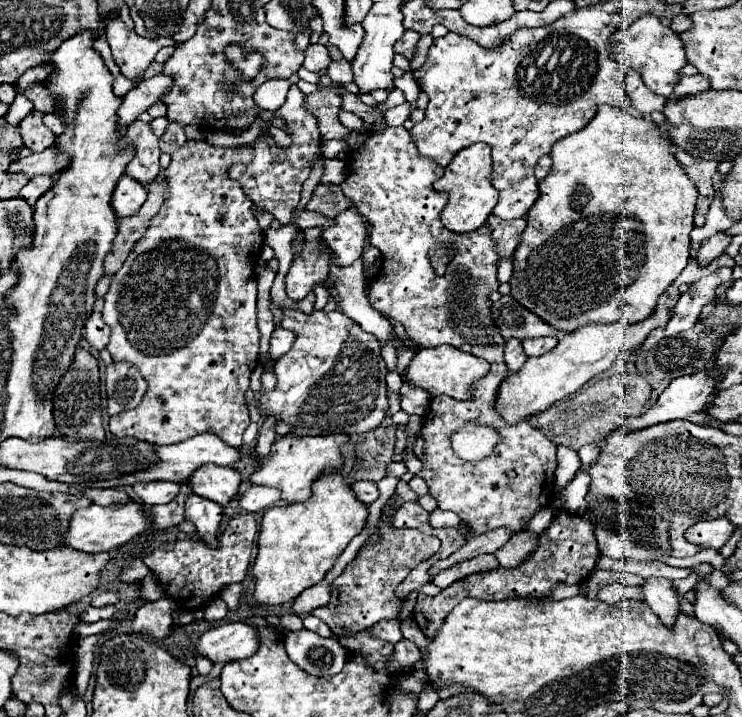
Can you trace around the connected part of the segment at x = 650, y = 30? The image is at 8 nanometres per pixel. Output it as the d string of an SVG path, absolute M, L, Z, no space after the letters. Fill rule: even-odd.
M642 16L626 26L622 26L612 36L612 54L616 62L630 64L642 78L642 82L664 98L672 96L674 86L678 84L678 70L686 66L686 52L680 36L664 26L656 16Z

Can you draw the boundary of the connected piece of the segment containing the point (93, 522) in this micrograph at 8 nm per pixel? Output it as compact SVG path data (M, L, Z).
M132 500L124 506L114 506L114 508L90 504L88 508L76 510L76 514L72 514L68 534L64 534L64 544L68 548L74 548L74 550L80 550L80 552L86 552L86 554L112 552L118 546L124 546L124 544L132 542L146 528L148 528L148 520L144 516L144 510L142 510L140 504L136 504Z

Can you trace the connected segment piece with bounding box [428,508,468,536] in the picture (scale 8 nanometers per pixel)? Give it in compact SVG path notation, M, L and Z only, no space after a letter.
M436 508L434 512L430 512L430 526L434 526L434 528L456 528L462 536L466 536L468 534L468 530L466 530L466 524L458 518L458 514L454 514L454 512L444 512L444 510L440 510L440 508Z

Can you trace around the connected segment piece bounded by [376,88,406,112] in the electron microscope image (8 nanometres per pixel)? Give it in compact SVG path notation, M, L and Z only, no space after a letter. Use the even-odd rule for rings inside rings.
M394 88L390 94L388 94L388 100L386 102L382 102L376 110L380 110L380 112L384 112L384 110L388 110L388 108L394 108L394 106L400 106L400 104L404 104L406 102L406 98L404 98L404 94L398 90L398 88Z

